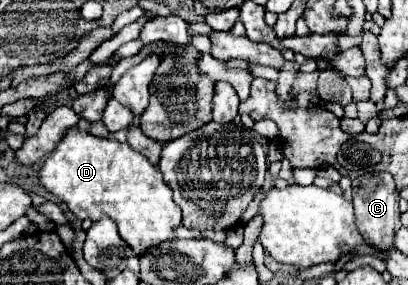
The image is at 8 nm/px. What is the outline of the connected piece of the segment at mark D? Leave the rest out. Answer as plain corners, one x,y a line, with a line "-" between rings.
70,128
44,162
40,182
48,192
66,202
78,220
112,218
122,240
138,256
164,240
176,238
174,228
180,226
182,218
180,208
172,200
172,188
162,180
162,172
128,144

